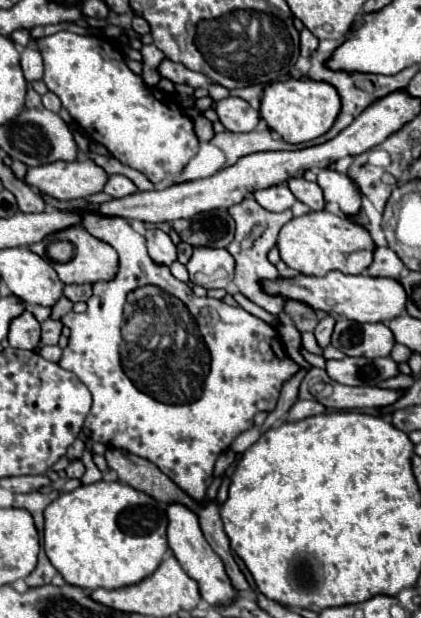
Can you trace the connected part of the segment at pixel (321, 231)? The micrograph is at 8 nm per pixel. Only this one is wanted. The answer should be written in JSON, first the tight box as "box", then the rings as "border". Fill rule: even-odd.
{"box":[276,210,374,276],"border":[[[326,210],[292,218],[282,226],[276,246],[280,250],[282,262],[306,276],[324,276],[330,270],[340,270],[344,274],[364,274],[374,252],[374,242],[362,226],[352,224],[346,216],[336,216]]]}

